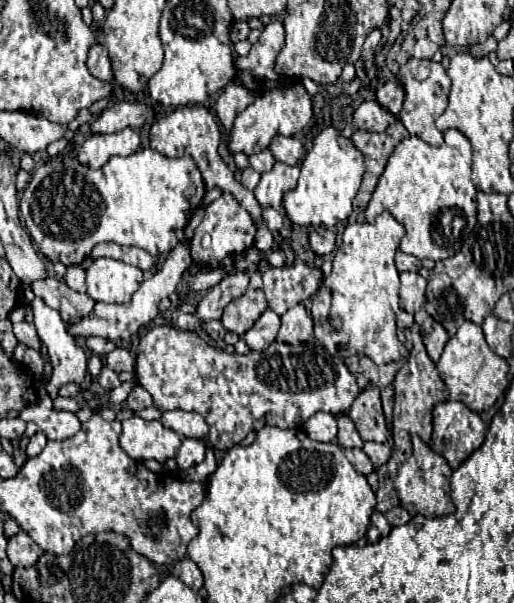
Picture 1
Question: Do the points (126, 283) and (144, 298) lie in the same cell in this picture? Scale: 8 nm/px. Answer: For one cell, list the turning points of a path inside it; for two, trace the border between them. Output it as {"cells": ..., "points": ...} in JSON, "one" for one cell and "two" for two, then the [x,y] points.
{"cells":"two","points":[[96,302],[128,304],[145,277]]}

